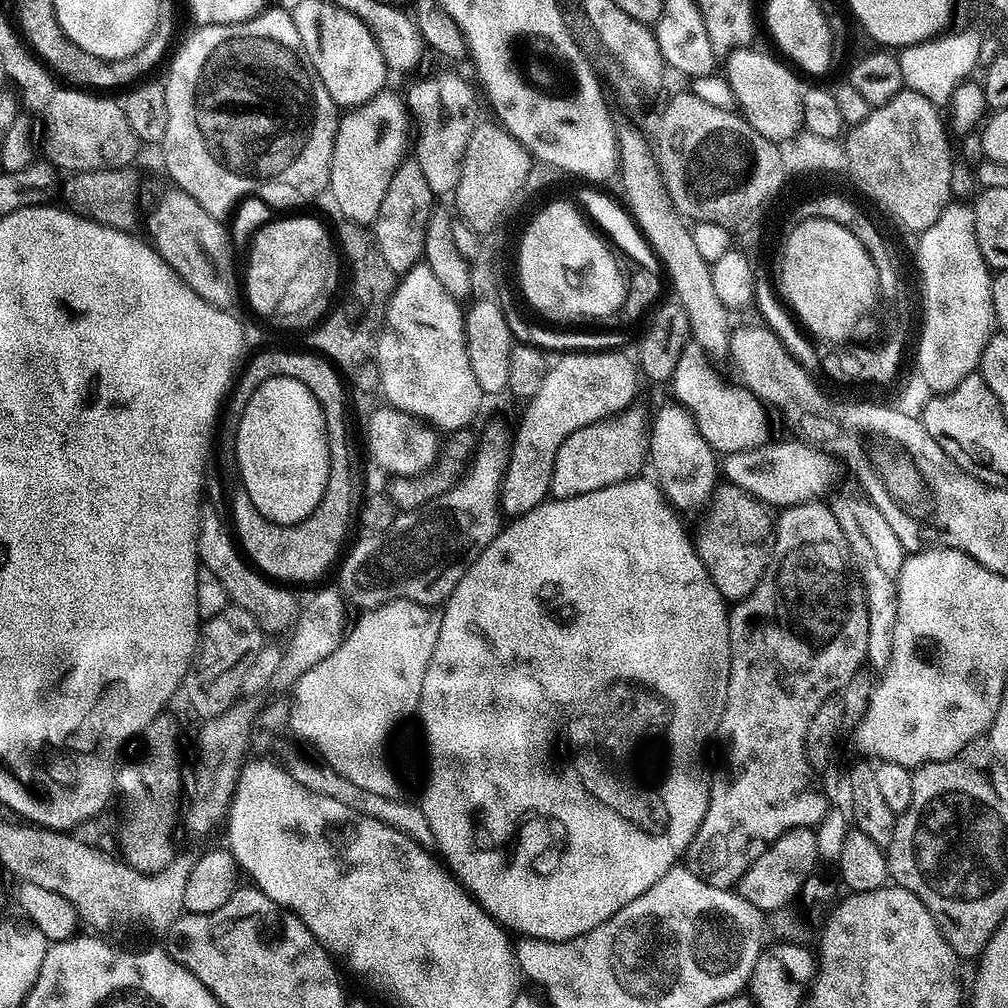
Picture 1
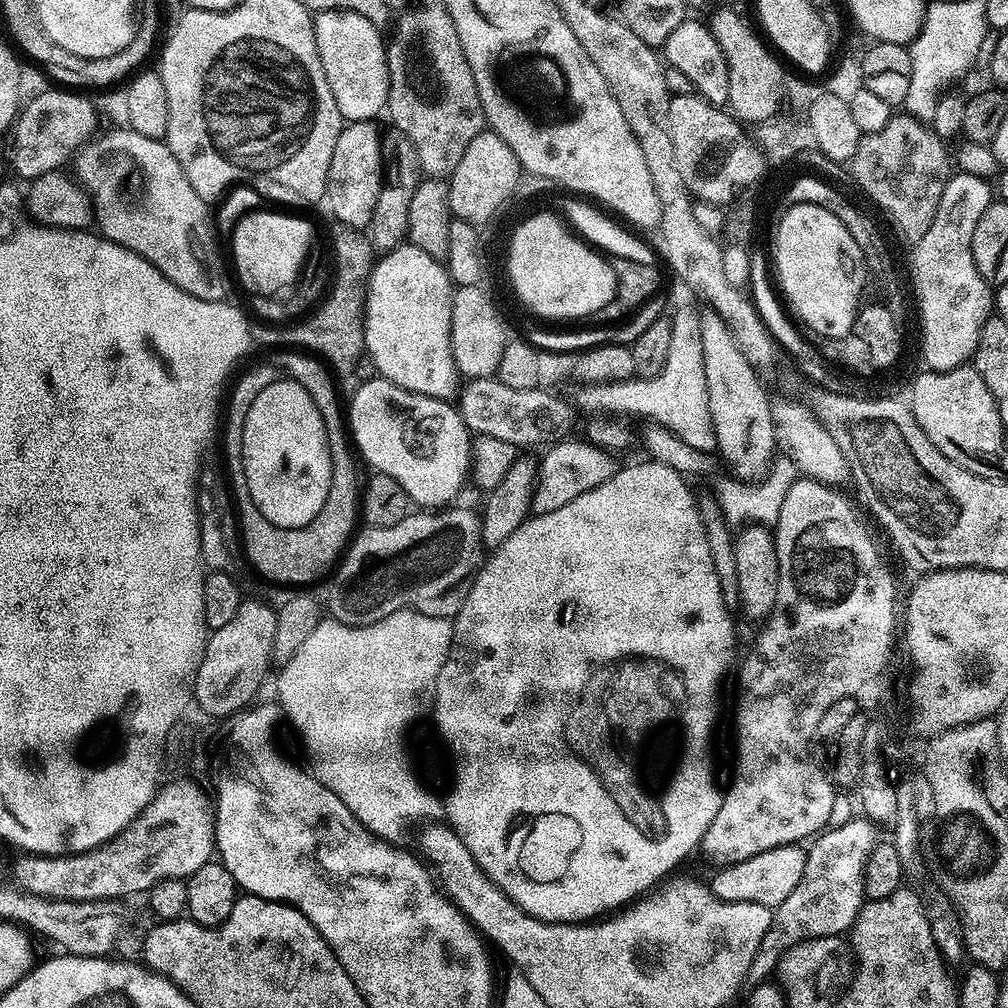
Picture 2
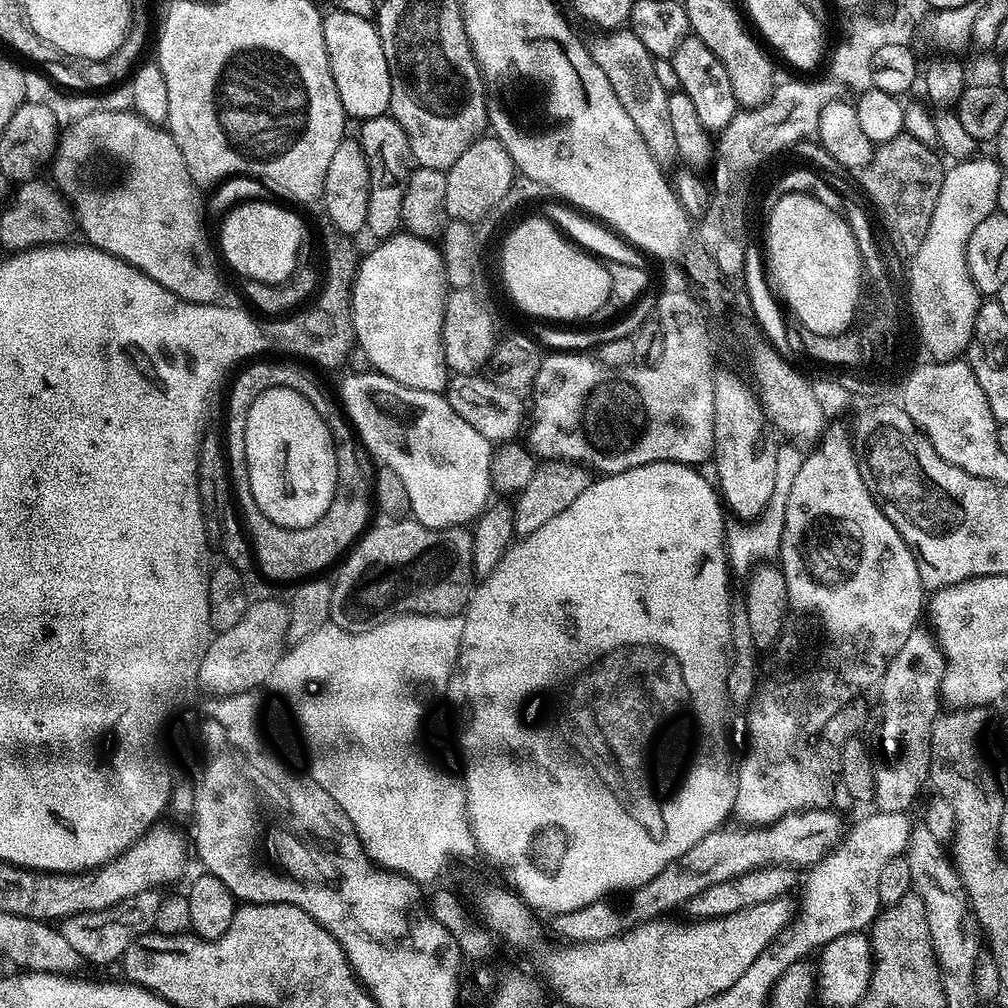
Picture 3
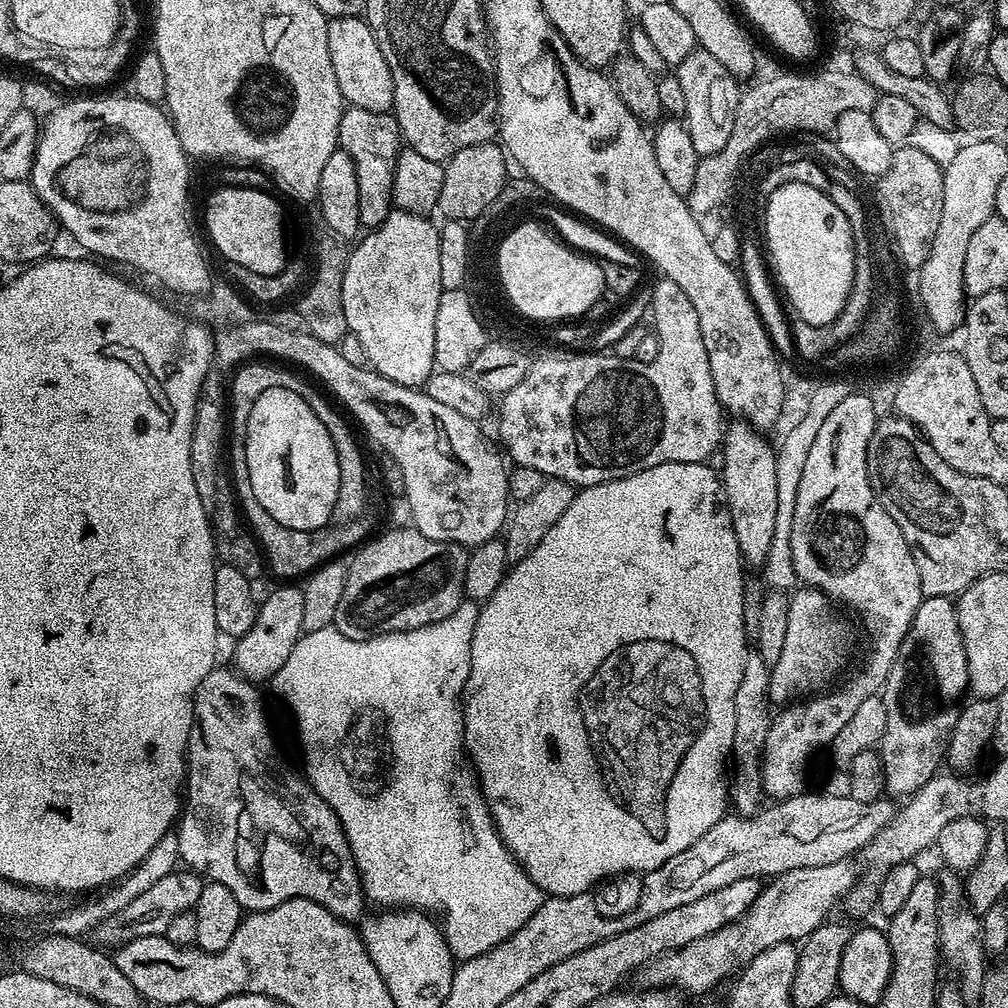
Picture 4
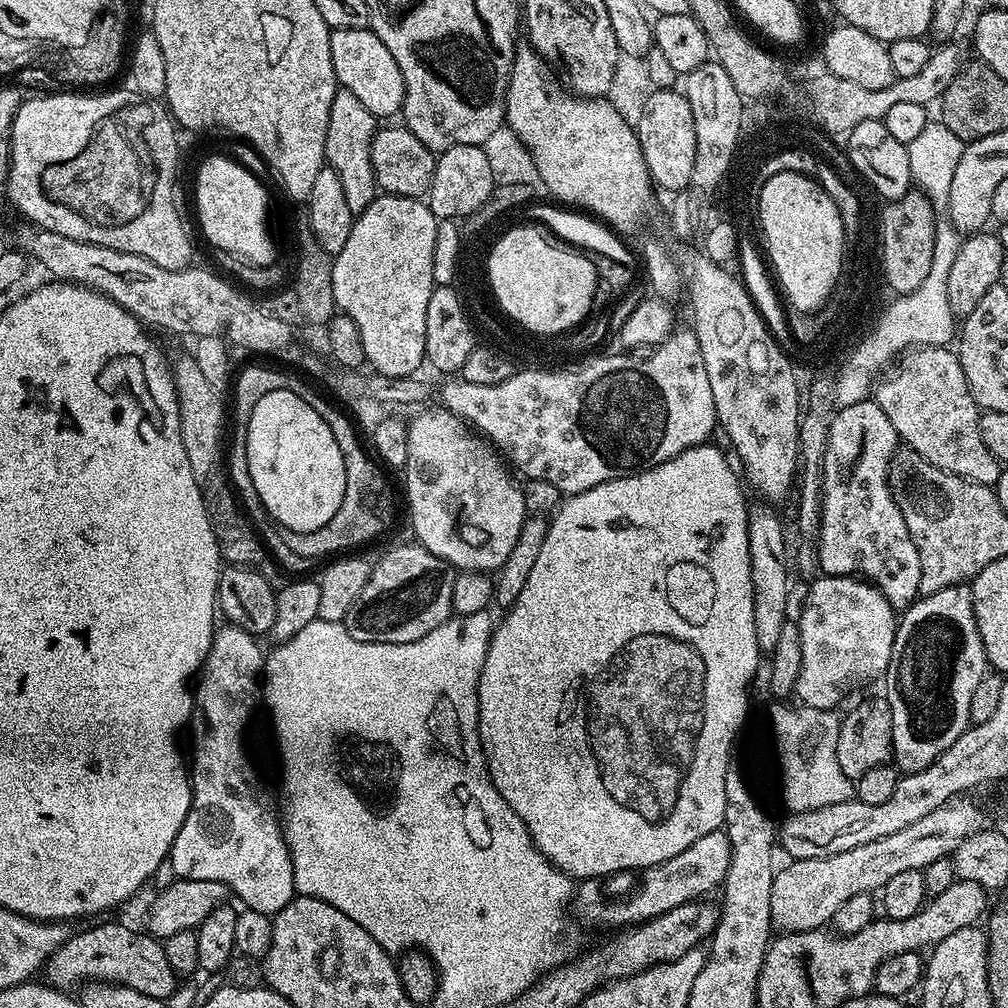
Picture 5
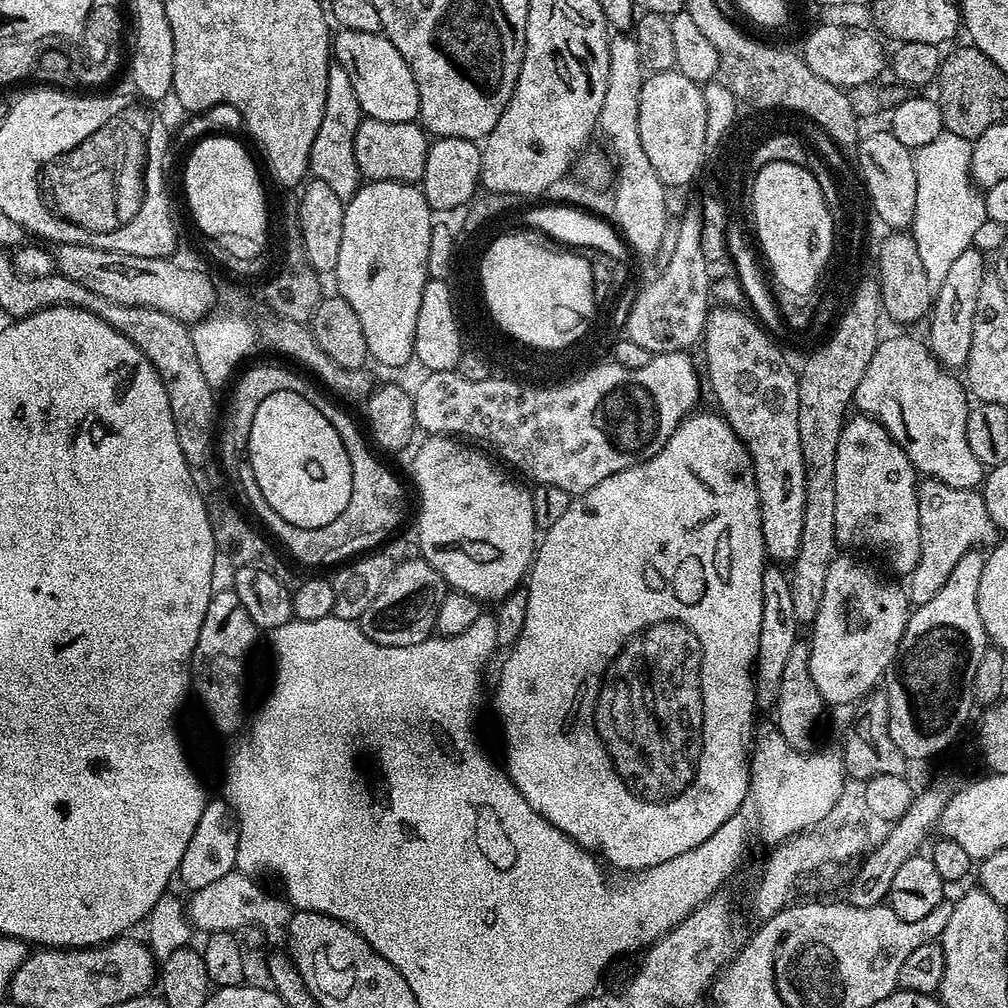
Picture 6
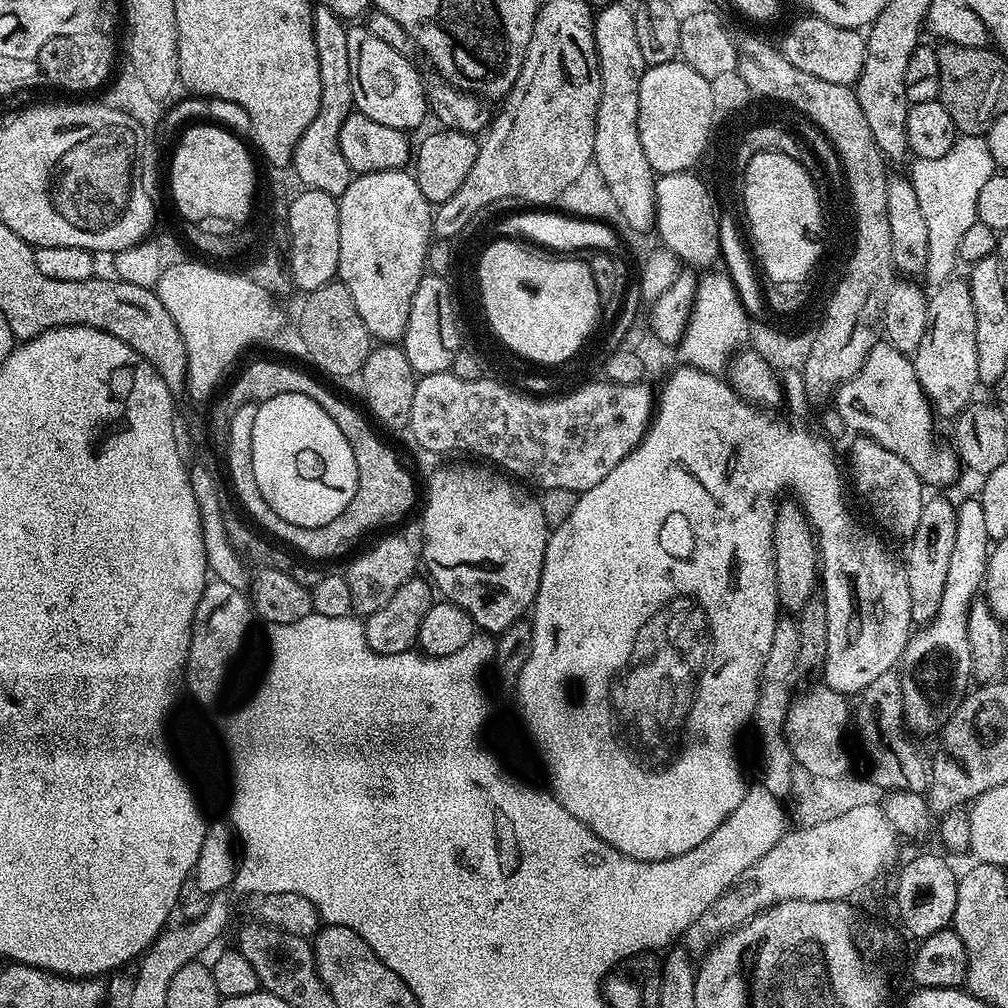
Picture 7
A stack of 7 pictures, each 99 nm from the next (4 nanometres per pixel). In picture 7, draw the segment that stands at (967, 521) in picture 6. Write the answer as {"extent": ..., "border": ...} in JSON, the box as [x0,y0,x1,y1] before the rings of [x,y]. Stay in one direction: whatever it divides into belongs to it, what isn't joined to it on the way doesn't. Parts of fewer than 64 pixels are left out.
{"extent":[908,499,956,626],"border":[[[929,499],[922,510],[922,518],[918,518],[918,526],[911,534],[908,548],[908,581],[910,582],[910,614],[916,626],[929,624],[938,614],[938,606],[942,603],[942,586],[946,578],[946,570],[950,566],[950,553],[954,551],[954,532],[956,530],[956,504],[948,500]]]}

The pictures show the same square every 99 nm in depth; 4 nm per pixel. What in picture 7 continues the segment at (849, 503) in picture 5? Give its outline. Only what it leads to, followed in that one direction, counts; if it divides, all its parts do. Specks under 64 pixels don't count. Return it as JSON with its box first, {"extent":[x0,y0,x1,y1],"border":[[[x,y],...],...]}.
{"extent":[848,436,926,537],"border":[[[856,436],[853,439],[852,453],[848,456],[848,464],[852,467],[850,472],[850,484],[856,487],[856,492],[864,496],[866,503],[872,507],[876,520],[888,532],[896,536],[911,537],[912,532],[918,526],[918,518],[922,518],[922,510],[926,503],[926,485],[924,481],[910,470],[894,450],[886,450],[886,446],[878,446],[868,436]]]}

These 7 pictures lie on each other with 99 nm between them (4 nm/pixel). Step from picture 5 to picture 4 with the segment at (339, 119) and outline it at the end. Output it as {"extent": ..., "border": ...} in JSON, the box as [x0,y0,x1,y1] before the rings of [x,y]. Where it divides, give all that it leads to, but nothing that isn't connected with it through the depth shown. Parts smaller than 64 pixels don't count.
{"extent":[339,107,402,230],"border":[[[345,107],[340,125],[339,147],[350,154],[354,170],[358,174],[358,218],[365,229],[371,230],[386,222],[394,210],[392,187],[396,159],[402,150],[400,127],[395,115],[361,108]]]}

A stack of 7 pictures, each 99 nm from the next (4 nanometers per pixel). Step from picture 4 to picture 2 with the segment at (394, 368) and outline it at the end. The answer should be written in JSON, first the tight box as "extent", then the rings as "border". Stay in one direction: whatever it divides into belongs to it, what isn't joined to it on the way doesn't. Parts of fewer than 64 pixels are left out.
{"extent":[364,242,458,400],"border":[[[410,242],[383,253],[373,263],[372,276],[368,280],[368,299],[364,302],[364,346],[383,379],[439,400],[448,400],[457,395],[458,373],[450,346],[453,291],[454,284],[449,279],[447,267],[437,257],[426,254],[426,250],[418,250],[418,246]]]}

